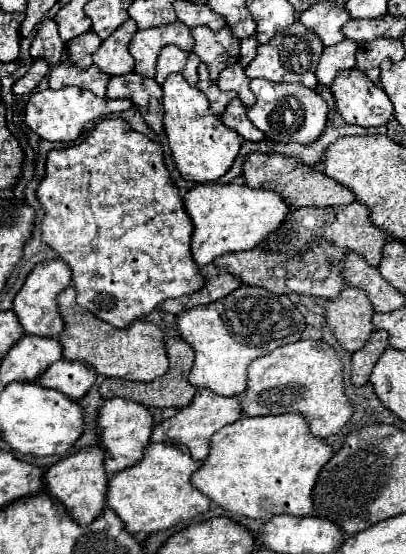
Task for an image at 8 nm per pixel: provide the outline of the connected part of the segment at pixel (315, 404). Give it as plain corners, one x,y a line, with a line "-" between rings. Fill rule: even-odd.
301,339
283,347
277,347
269,355
255,359
249,365
249,387
245,391
243,399
243,411
249,417
255,415
281,415
281,413
303,413
307,423
311,425
311,433
317,437
329,437
335,435
343,429
343,425
351,419
355,405
347,399
345,395
345,385
343,385
343,361
341,355
335,351
325,341
315,341
315,339

